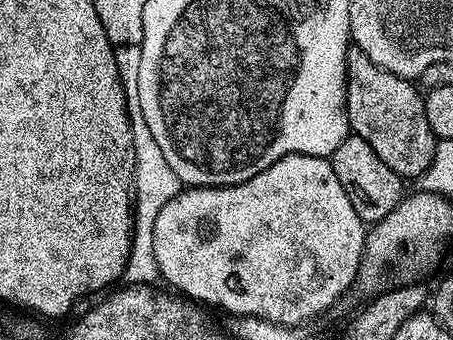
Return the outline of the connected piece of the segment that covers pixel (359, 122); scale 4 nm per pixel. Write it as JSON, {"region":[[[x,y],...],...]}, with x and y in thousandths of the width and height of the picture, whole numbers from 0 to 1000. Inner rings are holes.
{"region":[[[775,132],[764,156],[764,338],[775,385],[792,394],[797,406],[808,406],[812,424],[821,424],[821,447],[830,447],[830,459],[839,459],[839,471],[848,471],[848,482],[857,482],[857,494],[865,494],[865,506],[874,506],[890,529],[929,526],[932,509],[958,468],[962,409],[954,376],[945,376],[938,303],[934,268],[907,232],[885,229],[821,188],[821,176],[812,176],[812,165],[795,138]]]}

